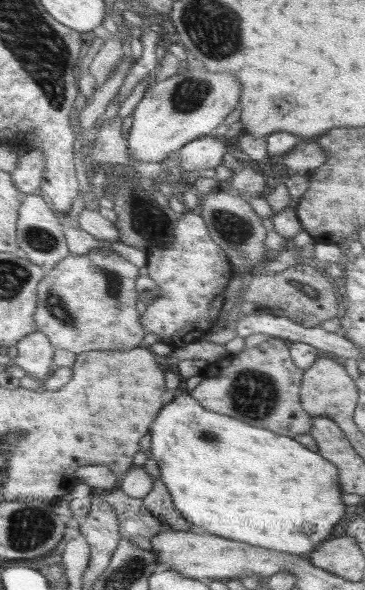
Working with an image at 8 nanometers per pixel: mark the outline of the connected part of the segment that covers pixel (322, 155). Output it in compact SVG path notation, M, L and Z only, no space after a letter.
M305 143L291 149L291 152L281 155L277 159L271 158L274 162L281 162L288 169L289 175L307 173L314 170L327 161L327 152L315 143Z

